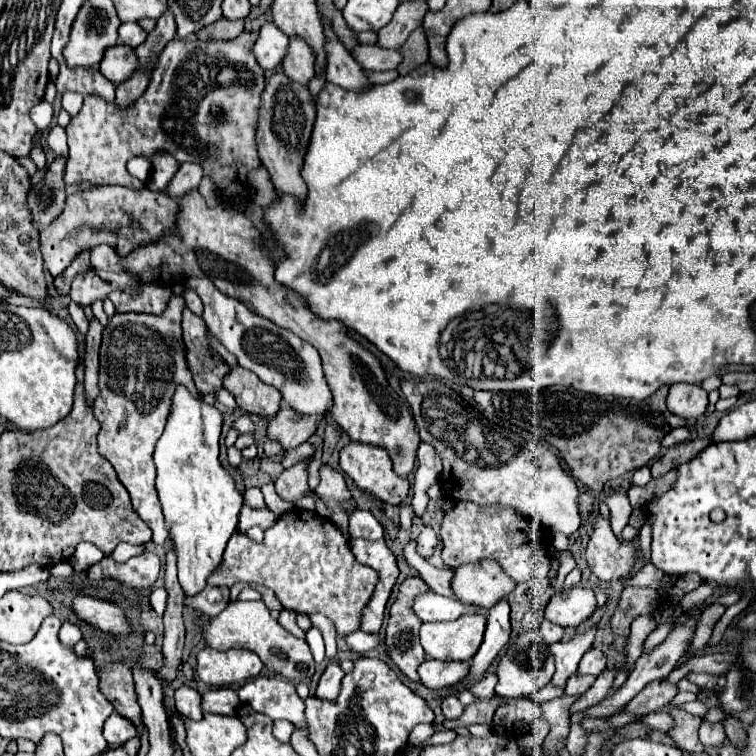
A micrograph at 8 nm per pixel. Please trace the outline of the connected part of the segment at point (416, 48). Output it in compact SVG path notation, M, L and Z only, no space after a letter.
M417 27L417 31L413 31L409 35L409 39L397 49L403 57L403 63L397 67L399 75L405 75L407 71L415 69L417 65L429 61L429 49L427 49L427 39L421 27Z

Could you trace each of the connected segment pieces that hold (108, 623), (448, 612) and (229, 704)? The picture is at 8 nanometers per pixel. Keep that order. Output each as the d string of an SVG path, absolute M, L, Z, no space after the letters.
M79 595L73 601L73 609L75 609L75 615L81 621L85 621L89 625L95 625L101 631L109 631L113 635L117 635L117 633L127 635L127 631L129 631L121 607L117 607L117 605L109 603L109 601Z
M433 591L421 593L415 599L413 609L421 621L455 621L457 617L467 613L467 607L463 603L437 595Z
M229 687L209 689L203 693L203 711L205 713L219 713L219 715L237 715L241 701L237 693Z

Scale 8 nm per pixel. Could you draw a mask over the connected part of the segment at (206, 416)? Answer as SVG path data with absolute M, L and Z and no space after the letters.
M183 385L177 387L173 395L171 415L167 419L167 427L159 437L153 453L153 461L157 465L157 493L159 503L169 527L169 539L173 543L173 551L177 555L179 583L187 597L195 597L205 589L207 577L221 565L221 555L225 545L239 523L239 511L243 507L243 495L237 491L231 475L219 463L219 435L221 435L221 413L207 405L203 399L193 397Z

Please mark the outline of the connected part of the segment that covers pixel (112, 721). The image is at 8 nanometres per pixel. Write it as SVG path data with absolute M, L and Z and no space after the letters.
M113 713L105 721L103 737L107 739L109 747L119 747L119 745L127 743L131 737L137 737L137 727L133 723L129 723L129 719Z

